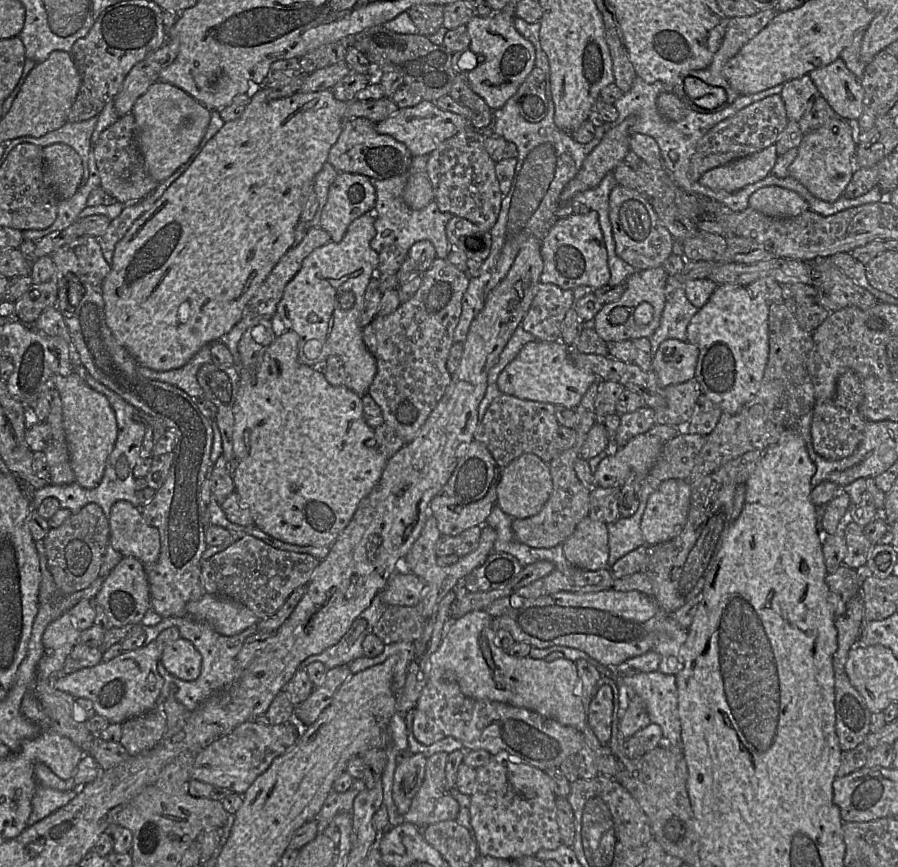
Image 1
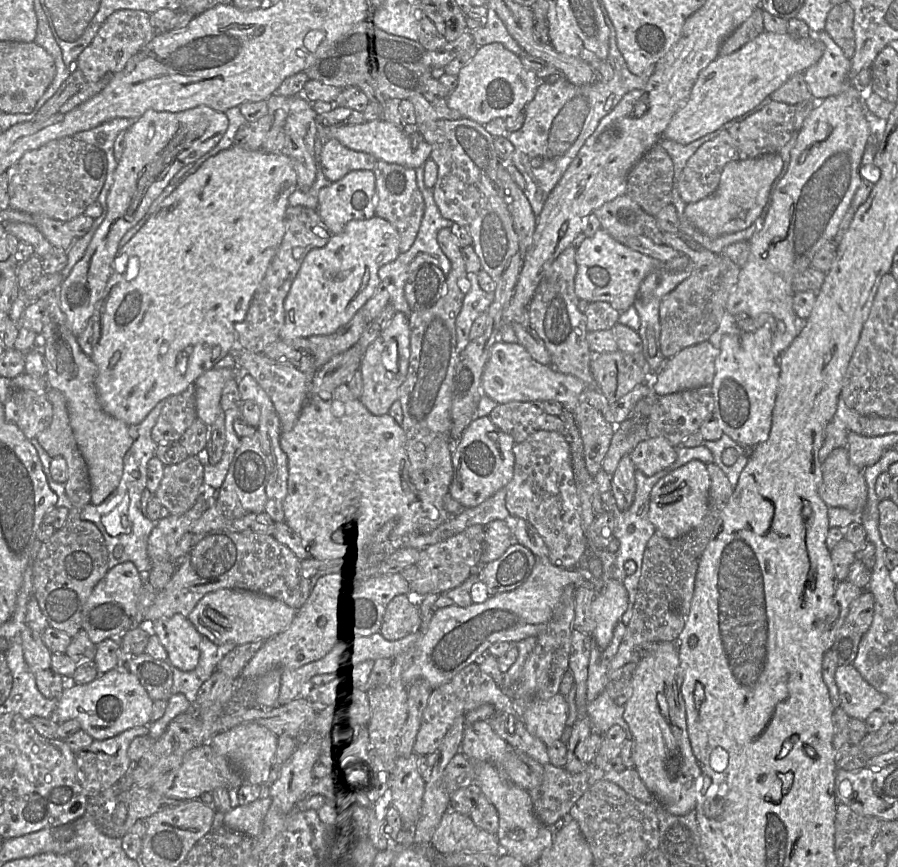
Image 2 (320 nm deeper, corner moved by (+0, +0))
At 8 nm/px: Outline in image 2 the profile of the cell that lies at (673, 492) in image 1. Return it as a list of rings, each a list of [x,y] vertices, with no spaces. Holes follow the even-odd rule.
[[[692,460],[661,478],[652,488],[649,500],[648,518],[656,533],[673,539],[695,529],[703,520],[707,510],[710,477],[707,465]]]

